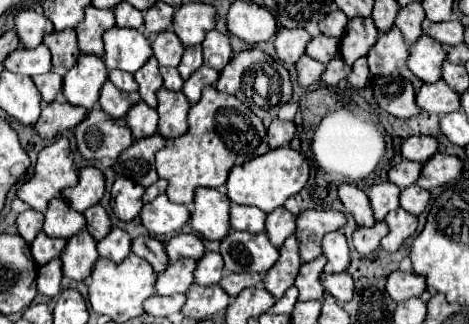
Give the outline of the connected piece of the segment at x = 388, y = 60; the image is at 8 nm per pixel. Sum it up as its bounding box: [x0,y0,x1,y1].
[367,27,409,77]

